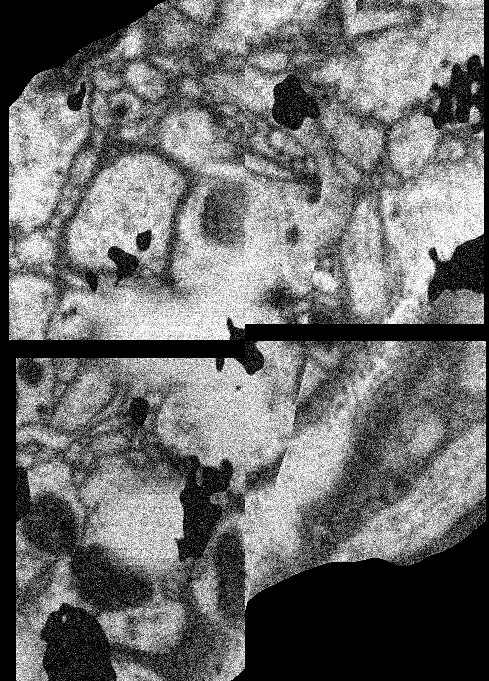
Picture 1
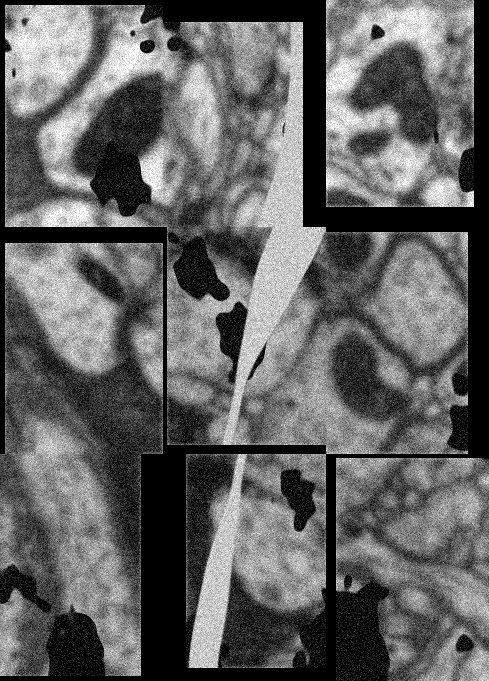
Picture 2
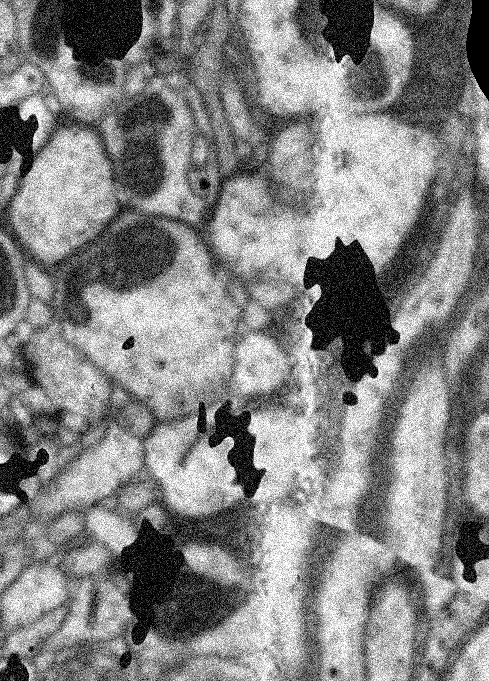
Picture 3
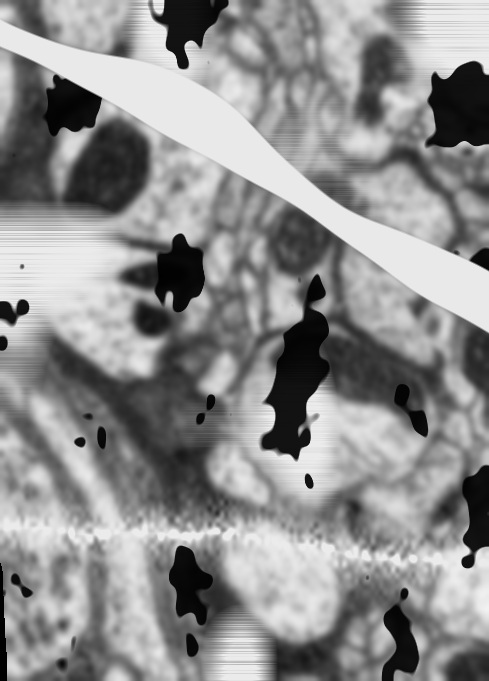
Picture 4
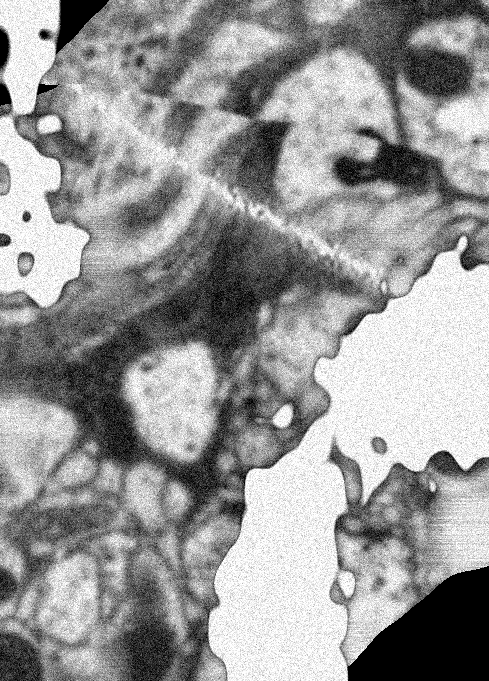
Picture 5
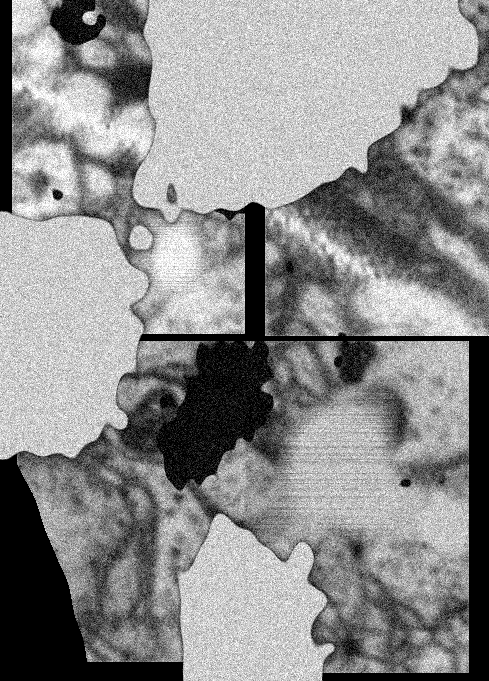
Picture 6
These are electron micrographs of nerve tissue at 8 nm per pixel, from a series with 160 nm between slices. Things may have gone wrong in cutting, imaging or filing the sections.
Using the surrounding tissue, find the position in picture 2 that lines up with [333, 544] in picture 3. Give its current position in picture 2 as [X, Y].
[108, 626]

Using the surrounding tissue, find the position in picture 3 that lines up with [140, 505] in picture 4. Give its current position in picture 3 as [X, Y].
[335, 409]

